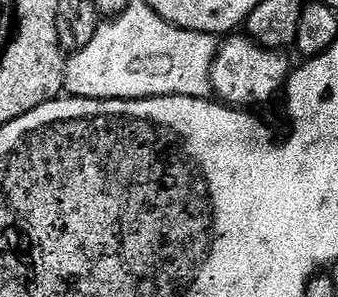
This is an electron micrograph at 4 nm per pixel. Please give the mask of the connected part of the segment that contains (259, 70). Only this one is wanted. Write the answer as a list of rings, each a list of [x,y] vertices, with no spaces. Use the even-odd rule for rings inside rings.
[[[236,32],[225,37],[220,43],[220,50],[210,72],[212,94],[223,105],[233,108],[256,108],[263,102],[268,102],[276,93],[285,89],[290,65],[287,53],[279,50],[262,48],[247,33]]]

